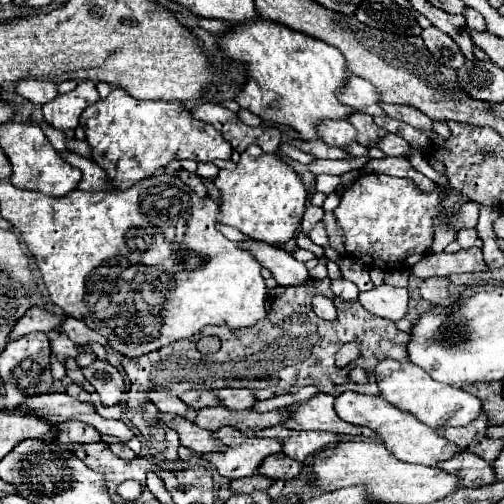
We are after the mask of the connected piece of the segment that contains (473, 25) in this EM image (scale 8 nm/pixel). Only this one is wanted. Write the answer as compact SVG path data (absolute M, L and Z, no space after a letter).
M466 8L464 10L464 18L466 18L466 24L470 30L478 30L478 32L484 32L486 30L486 20L480 12L476 12L474 8Z

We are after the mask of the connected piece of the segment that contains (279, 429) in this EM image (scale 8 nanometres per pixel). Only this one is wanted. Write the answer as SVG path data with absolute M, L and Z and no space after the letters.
M270 426L270 438L282 440L284 454L298 460L306 462L308 456L314 456L328 444L336 444L340 440L338 434L334 432L320 432L320 430L290 430L284 426Z

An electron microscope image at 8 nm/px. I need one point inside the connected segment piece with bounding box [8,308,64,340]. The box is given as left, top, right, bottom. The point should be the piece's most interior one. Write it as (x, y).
(36, 319)

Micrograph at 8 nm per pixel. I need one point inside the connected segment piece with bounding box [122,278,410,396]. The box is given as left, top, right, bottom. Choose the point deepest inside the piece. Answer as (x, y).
(290, 345)

